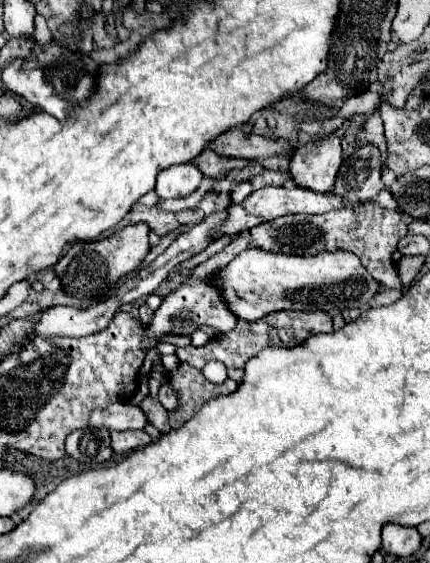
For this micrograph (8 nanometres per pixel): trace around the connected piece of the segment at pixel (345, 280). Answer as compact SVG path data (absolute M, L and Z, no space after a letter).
M257 247L245 249L235 261L215 277L229 309L245 321L257 321L273 311L343 311L367 305L377 293L379 283L369 277L353 253L317 253L315 257L267 253Z

